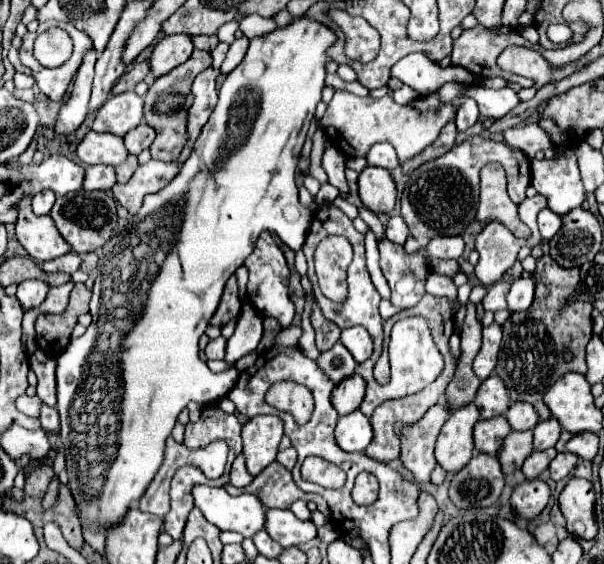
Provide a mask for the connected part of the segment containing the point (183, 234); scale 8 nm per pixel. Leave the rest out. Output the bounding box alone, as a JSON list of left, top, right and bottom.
[56,16,336,532]

